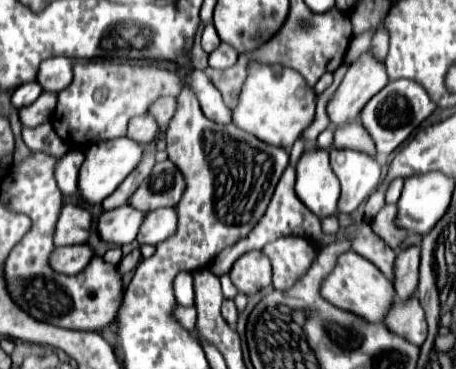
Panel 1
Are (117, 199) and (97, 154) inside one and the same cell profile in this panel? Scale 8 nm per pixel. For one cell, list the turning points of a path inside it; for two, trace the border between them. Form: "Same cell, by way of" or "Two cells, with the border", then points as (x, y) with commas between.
Two cells, with the border (102, 204), (102, 201), (107, 199), (108, 195), (112, 195), (124, 182), (124, 179), (140, 164), (140, 161), (144, 158), (145, 144)

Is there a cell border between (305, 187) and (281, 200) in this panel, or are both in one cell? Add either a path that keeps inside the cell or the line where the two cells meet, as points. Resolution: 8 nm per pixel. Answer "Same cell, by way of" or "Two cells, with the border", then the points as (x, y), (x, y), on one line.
Two cells, with the border (295, 168), (296, 195), (321, 220)

